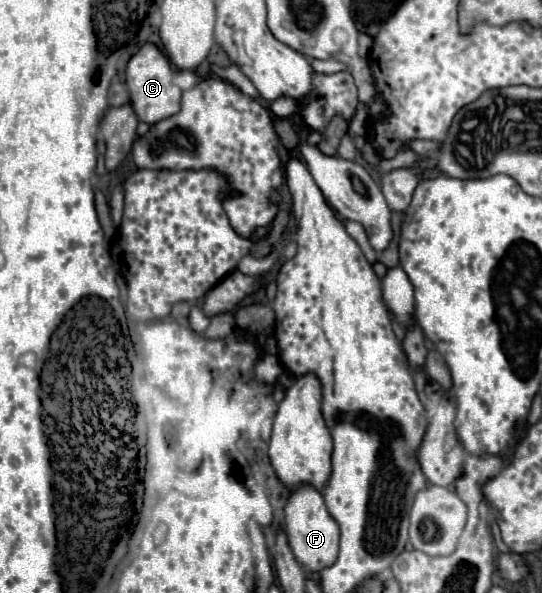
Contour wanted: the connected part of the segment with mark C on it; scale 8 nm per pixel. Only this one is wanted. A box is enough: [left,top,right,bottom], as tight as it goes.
[126,43,180,125]

